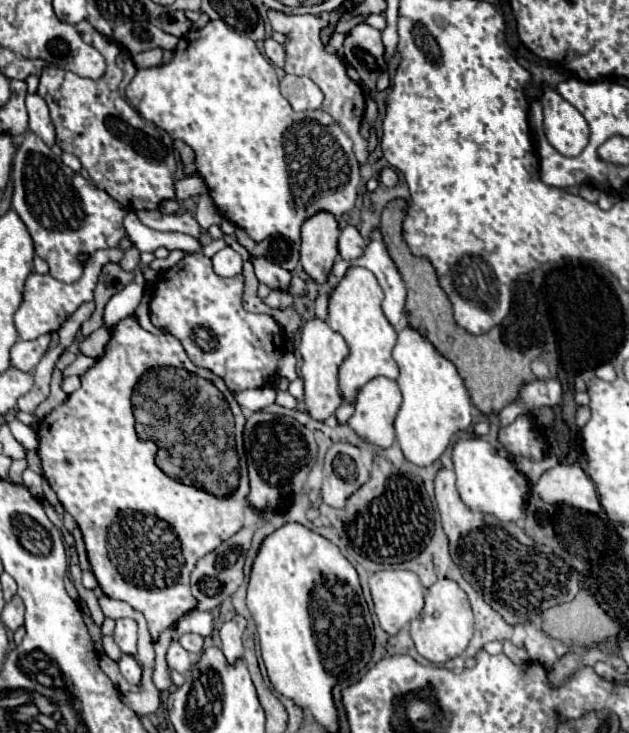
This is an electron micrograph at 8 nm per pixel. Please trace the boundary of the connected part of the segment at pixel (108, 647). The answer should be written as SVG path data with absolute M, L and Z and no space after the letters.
M103 636L103 648L105 648L105 654L111 658L111 660L119 660L121 658L121 650L117 646L117 642L113 640L113 636Z

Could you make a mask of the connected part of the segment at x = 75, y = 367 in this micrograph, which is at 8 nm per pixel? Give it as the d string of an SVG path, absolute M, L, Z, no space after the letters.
M79 354L79 356L75 358L75 362L65 370L65 376L71 376L71 374L81 376L81 374L85 374L95 362L97 362L97 358L87 358L85 354Z

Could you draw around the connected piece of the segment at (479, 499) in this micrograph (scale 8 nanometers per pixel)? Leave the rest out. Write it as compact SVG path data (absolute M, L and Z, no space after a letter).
M483 438L459 440L453 446L453 466L457 474L457 490L467 508L497 516L501 522L517 522L525 518L525 500L531 486L527 478L517 472L507 458L499 456L497 448L493 448L489 442Z

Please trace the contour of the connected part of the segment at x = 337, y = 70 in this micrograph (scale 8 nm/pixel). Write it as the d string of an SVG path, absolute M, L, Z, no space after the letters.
M269 10L269 22L271 22L271 28L275 32L285 34L287 40L289 40L289 42L283 44L283 48L285 48L283 70L287 74L307 76L321 88L321 92L325 94L325 112L331 114L331 118L335 118L335 122L343 128L343 132L353 140L355 156L357 156L359 164L363 166L367 162L367 140L363 140L363 136L359 132L359 126L361 126L363 112L365 112L365 94L363 94L361 86L347 76L345 62L337 54L325 52L325 48L319 40L319 34L329 24L329 20L325 16L321 16L321 18L315 18L315 16L285 16L281 12Z

